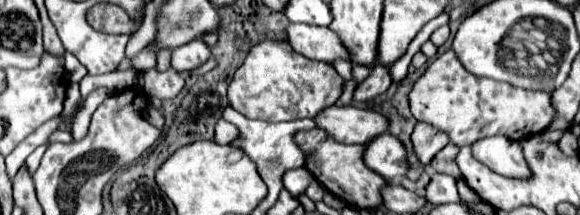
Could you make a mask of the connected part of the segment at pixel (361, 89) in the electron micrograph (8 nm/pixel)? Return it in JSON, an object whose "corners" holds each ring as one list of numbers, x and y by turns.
{"corners":[[374,65,370,75,362,83,358,83,358,87,354,91,354,101,370,101,370,99,378,97,380,93,384,93,390,85,392,85,390,67]]}

